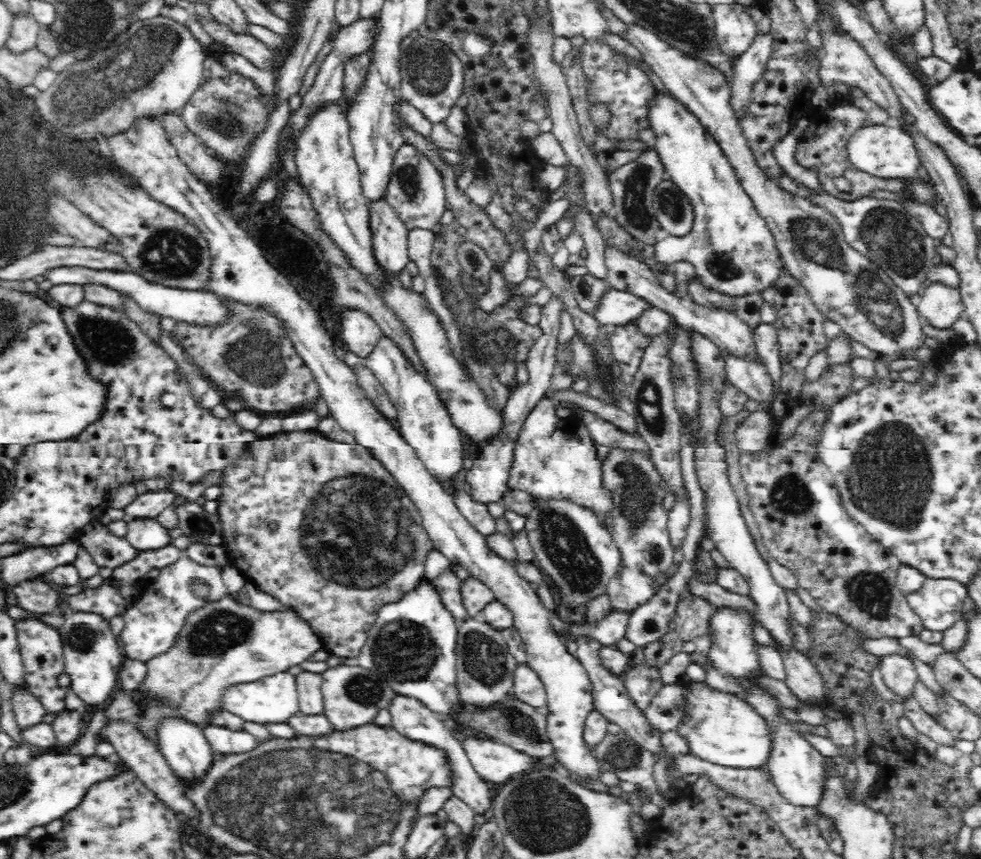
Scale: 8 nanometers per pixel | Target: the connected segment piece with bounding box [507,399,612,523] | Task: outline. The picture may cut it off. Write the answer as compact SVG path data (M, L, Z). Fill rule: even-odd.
M545 399L531 408L522 428L515 439L513 460L507 486L525 490L532 496L540 498L572 498L582 506L596 510L597 517L604 519L604 512L612 508L610 493L602 487L601 461L596 454L594 440L584 424L580 424L580 436L576 434L576 424L562 420L555 408L556 402ZM574 440L576 446L574 446Z

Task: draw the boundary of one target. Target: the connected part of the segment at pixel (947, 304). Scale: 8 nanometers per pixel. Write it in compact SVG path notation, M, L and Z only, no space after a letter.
M928 282L920 294L921 301L917 312L919 316L924 316L930 326L946 330L963 317L964 303L958 288L946 286L941 282Z

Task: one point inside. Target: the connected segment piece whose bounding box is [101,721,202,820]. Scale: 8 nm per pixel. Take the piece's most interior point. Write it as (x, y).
(145, 759)

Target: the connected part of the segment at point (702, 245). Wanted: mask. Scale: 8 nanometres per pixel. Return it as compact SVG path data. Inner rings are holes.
M658 91L657 100L649 111L649 128L656 138L652 148L659 154L666 176L689 198L694 211L693 225L688 234L681 237L671 235L653 244L655 260L670 265L678 260L687 260L695 266L695 274L708 288L730 296L762 294L768 289L777 288L778 280L784 274L784 266L773 231L756 210L753 199L746 194L722 147L713 140L696 115L668 92Z

